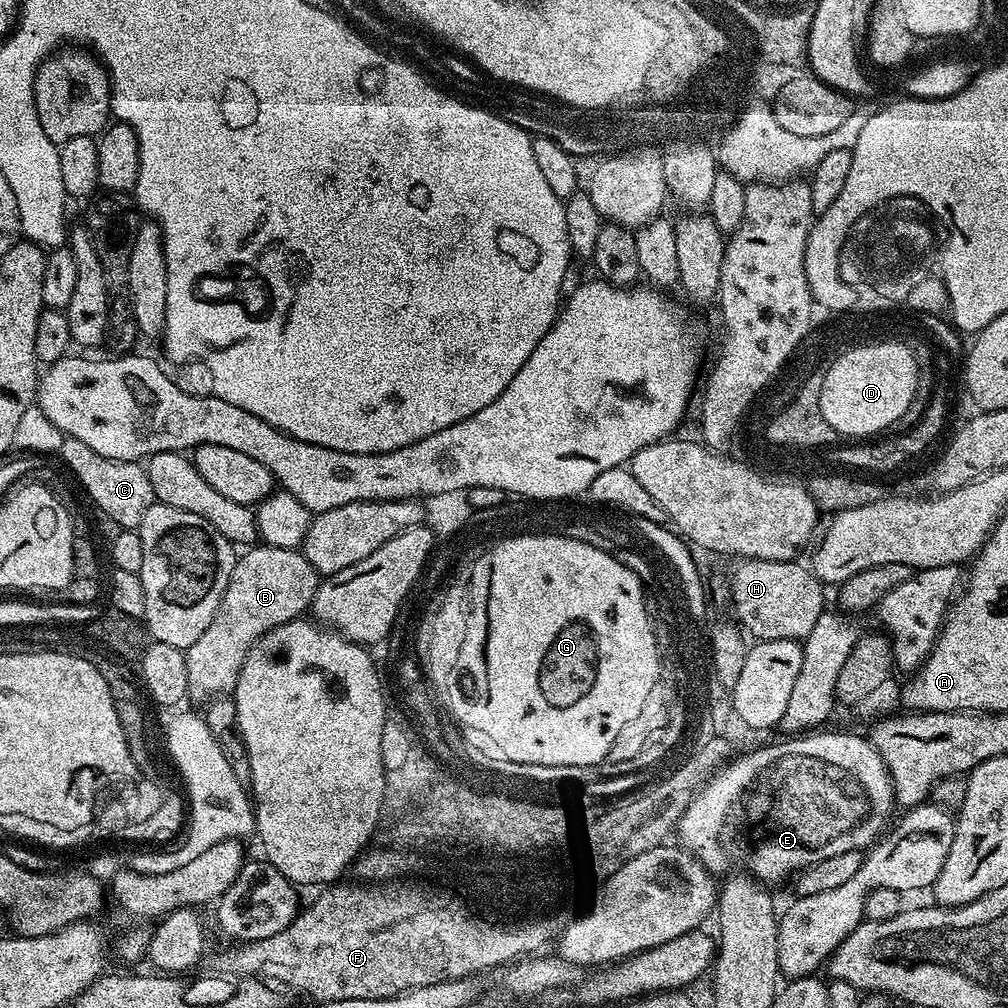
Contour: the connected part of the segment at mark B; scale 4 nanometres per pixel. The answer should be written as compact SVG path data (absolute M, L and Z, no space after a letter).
M263 542L241 551L222 594L222 602L218 602L218 610L214 618L210 618L210 626L202 630L198 642L183 649L189 683L187 699L211 702L231 693L258 638L286 622L303 617L311 607L320 582L321 577L314 566L310 566L303 551Z

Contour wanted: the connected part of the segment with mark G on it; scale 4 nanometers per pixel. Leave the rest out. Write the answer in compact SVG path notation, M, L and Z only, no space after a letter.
M550 534L546 540L512 540L511 546L496 550L496 576L492 588L492 625L488 649L484 653L488 660L490 680L494 684L494 696L492 703L485 706L485 712L476 712L480 720L472 720L472 724L476 724L472 732L484 735L484 738L495 738L499 743L499 755L515 763L582 767L603 765L622 726L626 726L626 722L631 722L638 710L642 710L650 689L661 679L659 676L662 649L656 643L649 606L645 603L645 585L611 551L575 541L574 538Z

